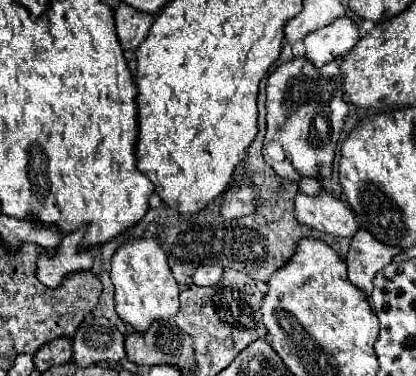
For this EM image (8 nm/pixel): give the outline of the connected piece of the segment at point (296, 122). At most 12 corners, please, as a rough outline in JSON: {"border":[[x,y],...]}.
{"border":[[341,64],[267,78],[265,162],[329,178],[349,104]]}

